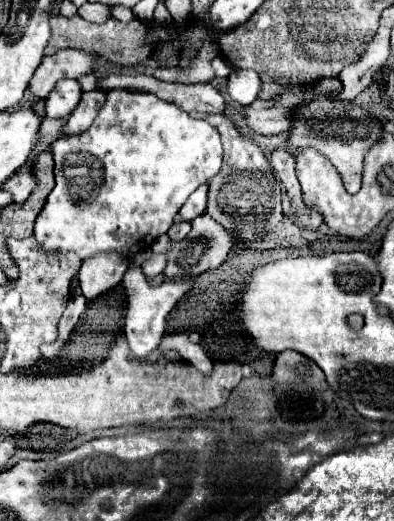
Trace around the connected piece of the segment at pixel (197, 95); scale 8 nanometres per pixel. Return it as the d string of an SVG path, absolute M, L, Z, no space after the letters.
M107 76L99 80L99 86L105 90L125 88L151 92L165 102L173 102L183 112L205 112L205 114L225 114L227 106L223 96L213 84L179 84L179 82L163 82L153 76Z

